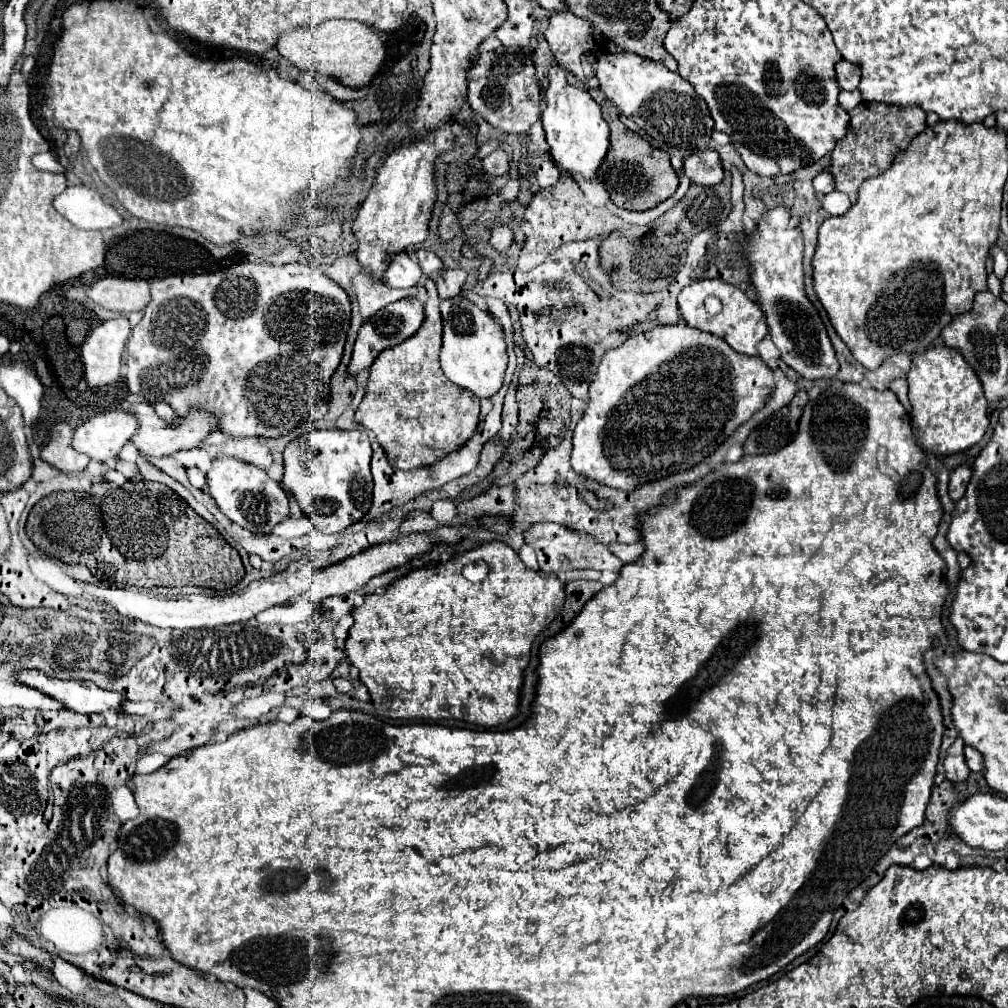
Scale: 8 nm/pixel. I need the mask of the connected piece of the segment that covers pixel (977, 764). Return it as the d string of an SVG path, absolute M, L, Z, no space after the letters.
M966 746L964 748L964 756L966 756L966 764L972 772L982 772L984 770L984 760L982 760L982 754L976 750L976 748L970 748Z

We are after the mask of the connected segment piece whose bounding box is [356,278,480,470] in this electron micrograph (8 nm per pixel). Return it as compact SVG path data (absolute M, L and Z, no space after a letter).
M432 278L424 282L424 288L428 298L424 304L426 320L422 328L410 340L380 352L374 366L370 366L366 396L356 410L356 422L376 434L376 440L388 454L388 462L398 470L434 464L448 452L460 448L476 430L480 414L478 398L452 384L440 368L440 296Z

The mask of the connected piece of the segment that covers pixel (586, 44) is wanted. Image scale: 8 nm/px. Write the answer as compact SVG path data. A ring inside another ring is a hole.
M556 12L550 18L544 38L558 62L564 68L570 68L576 78L586 82L580 60L582 56L594 54L596 50L594 36L590 36L590 24L586 24L586 20L574 16L572 12Z

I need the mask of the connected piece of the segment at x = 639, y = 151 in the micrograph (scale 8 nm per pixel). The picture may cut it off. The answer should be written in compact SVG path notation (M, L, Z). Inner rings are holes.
M600 88L590 90L590 96L602 106L602 118L610 126L610 152L606 154L602 168L598 168L598 180L610 192L612 202L624 210L650 210L670 198L678 188L678 176L670 166L668 154L664 150L652 148L644 138L626 130L618 120L618 110L614 104L610 104L610 100L606 100Z

